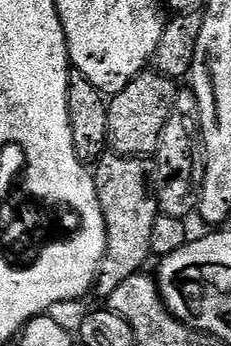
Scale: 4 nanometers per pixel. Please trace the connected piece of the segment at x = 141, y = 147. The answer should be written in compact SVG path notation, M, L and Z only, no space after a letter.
M147 69L133 79L123 91L119 91L108 103L108 144L115 155L150 157L158 150L158 143L166 128L168 117L174 108L174 98L179 88L175 80Z

